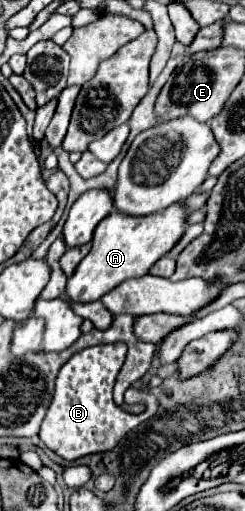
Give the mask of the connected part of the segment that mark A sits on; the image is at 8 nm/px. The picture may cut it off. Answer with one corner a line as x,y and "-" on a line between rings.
175,202
163,212
149,216
129,216
123,212
111,212
99,222
91,240
91,252
79,262
75,274
67,282
67,298
71,302
95,302
109,290
119,286
129,278
139,278
149,272
149,268
171,252
171,248
181,240
187,224
187,208
183,202

